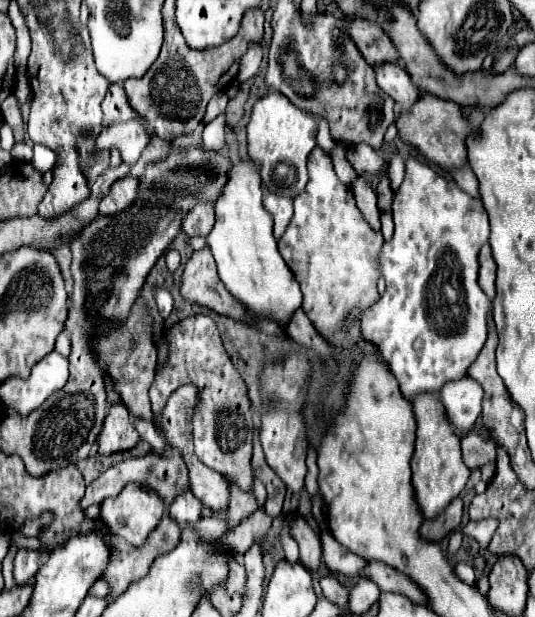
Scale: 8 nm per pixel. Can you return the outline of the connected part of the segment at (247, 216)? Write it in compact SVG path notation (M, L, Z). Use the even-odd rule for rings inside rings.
M238 161L228 169L228 181L214 203L214 213L216 223L212 233L208 237L189 239L193 251L208 245L224 287L240 303L244 303L248 311L264 319L274 319L284 329L286 321L302 305L302 291L278 253L276 239L272 235L272 217L262 207L260 173L254 161Z

